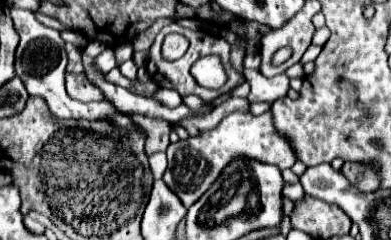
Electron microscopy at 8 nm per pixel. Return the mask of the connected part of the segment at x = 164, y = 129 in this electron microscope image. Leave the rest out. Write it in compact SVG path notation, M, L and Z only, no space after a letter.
M131 113L129 117L133 119L135 125L139 125L147 133L145 152L148 157L167 149L171 125L165 119L161 119L161 117L149 117L149 115L141 115L141 113Z

